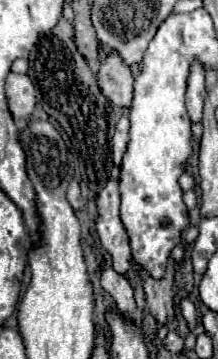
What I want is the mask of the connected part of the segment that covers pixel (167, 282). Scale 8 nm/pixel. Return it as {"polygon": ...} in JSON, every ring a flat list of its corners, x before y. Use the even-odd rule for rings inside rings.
{"polygon":[[169,260,167,272,161,280,153,280,147,272,141,270,141,278,143,278,143,288,145,288,145,296,147,296,147,308,151,312,151,316,159,322,159,324,169,324,175,318,175,310,173,310,173,298,175,298,175,262]]}

